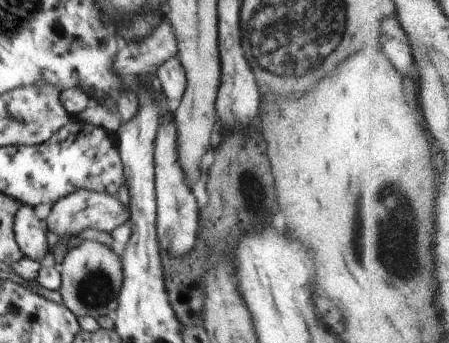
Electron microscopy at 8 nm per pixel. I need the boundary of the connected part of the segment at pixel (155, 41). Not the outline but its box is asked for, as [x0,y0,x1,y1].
[113,19,177,79]

